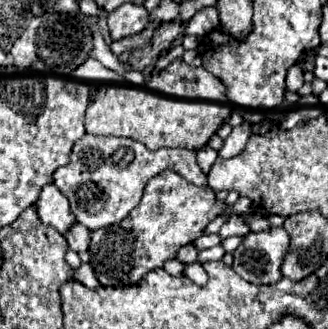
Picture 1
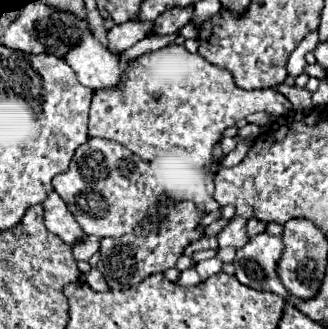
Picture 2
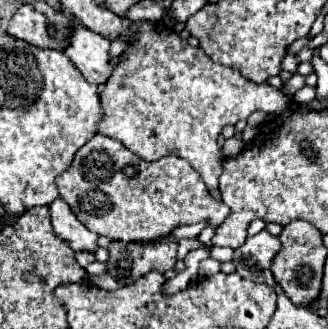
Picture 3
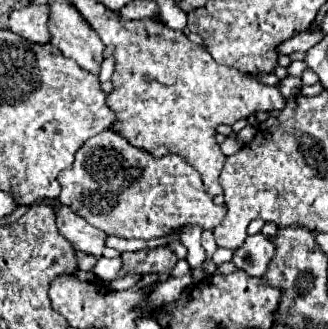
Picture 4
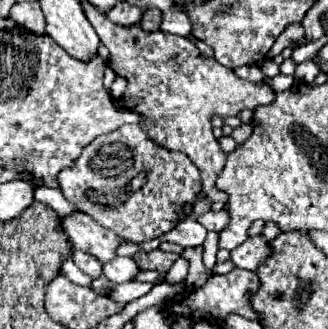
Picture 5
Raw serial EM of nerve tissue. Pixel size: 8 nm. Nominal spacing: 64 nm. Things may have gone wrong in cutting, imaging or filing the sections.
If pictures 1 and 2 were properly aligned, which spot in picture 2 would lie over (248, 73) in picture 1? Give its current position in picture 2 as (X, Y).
(248, 62)

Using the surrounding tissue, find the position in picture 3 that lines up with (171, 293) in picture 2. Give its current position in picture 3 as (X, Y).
(171, 293)

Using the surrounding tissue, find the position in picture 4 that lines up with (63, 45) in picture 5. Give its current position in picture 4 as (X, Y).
(62, 48)

